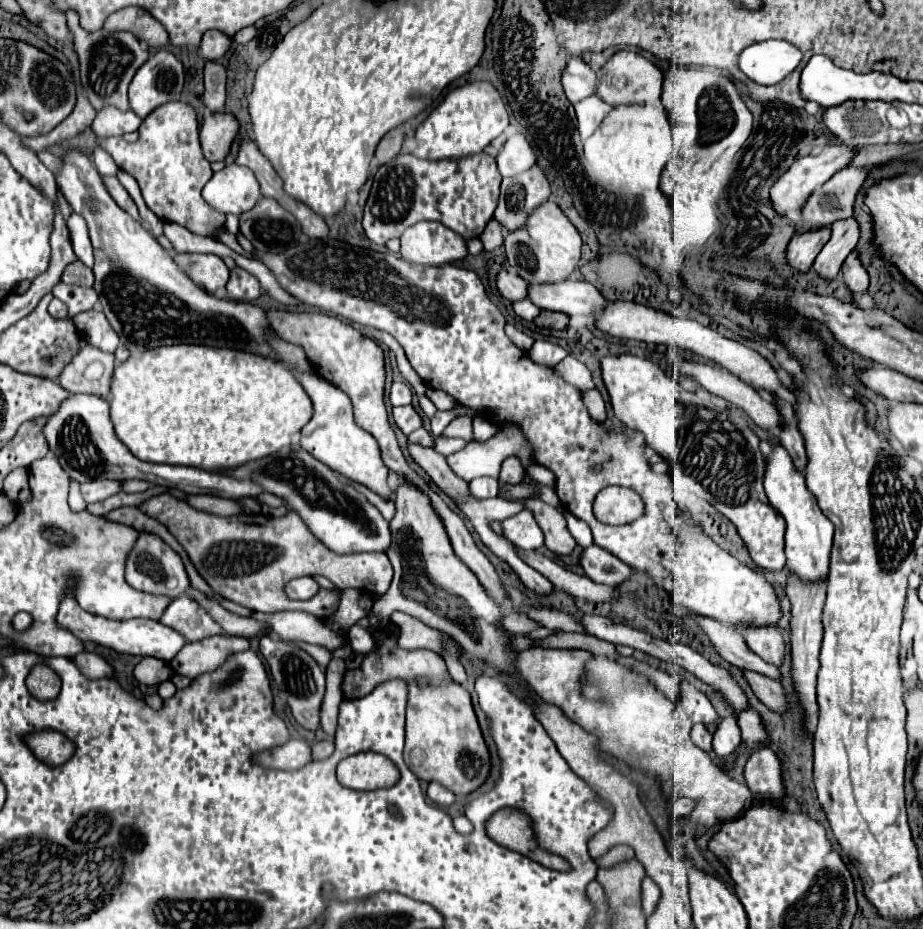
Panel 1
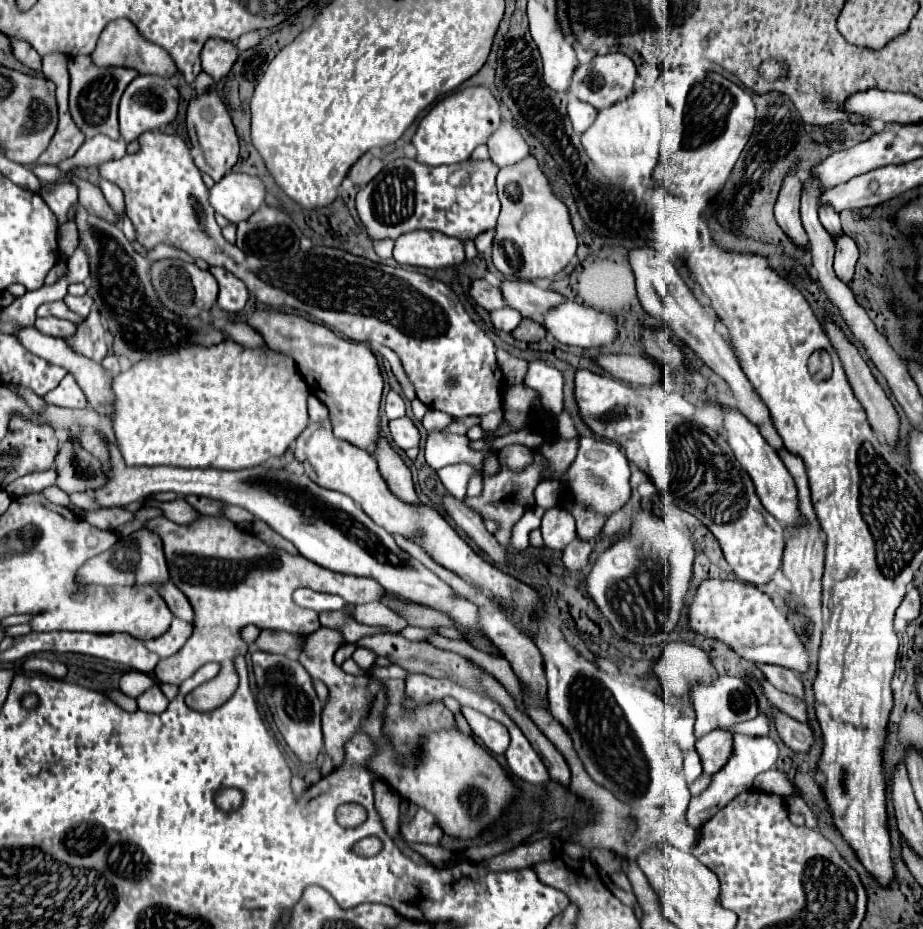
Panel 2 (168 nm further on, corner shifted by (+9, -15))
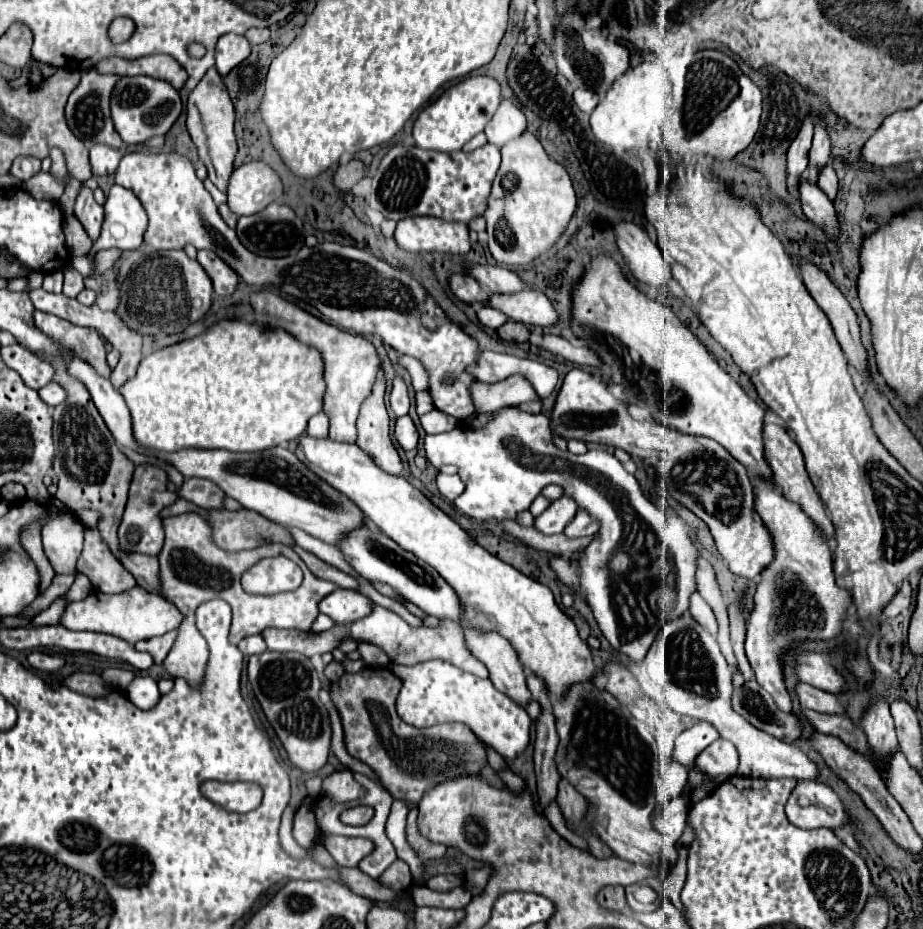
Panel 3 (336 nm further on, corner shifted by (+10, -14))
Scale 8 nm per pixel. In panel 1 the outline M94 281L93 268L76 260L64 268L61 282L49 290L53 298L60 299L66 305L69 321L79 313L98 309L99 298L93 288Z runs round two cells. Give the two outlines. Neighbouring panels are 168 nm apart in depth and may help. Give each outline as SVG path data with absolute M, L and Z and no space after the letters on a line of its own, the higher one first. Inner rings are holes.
M80 260L69 263L61 273L61 283L66 285L93 287L94 281L93 268L89 268Z
M58 283L49 290L53 298L60 299L67 308L67 318L72 321L79 313L98 309L99 298L93 287Z

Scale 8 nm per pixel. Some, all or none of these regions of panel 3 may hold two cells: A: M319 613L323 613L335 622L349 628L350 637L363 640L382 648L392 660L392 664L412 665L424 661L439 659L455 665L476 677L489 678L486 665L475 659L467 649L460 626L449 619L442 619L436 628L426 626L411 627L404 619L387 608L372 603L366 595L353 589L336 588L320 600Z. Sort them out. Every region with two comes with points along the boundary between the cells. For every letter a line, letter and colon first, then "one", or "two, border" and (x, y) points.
A: two, border (372, 603), (368, 614), (357, 618), (348, 627)

